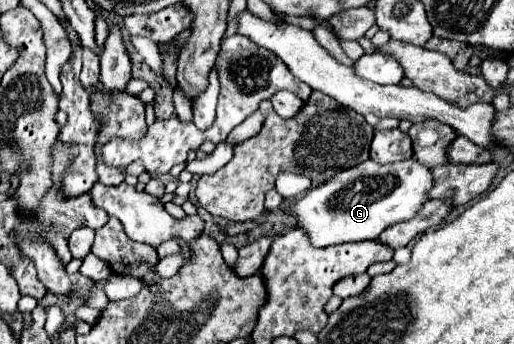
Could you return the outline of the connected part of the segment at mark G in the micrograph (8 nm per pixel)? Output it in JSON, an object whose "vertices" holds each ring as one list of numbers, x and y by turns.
{"vertices":[[416,158,394,164,378,164,374,160,366,160,334,174,320,186,312,186,286,210,296,218,294,228,304,230,312,246,326,248,346,242,376,240,388,226,414,218,414,214,428,200,426,194,430,188,430,168,422,166]]}

